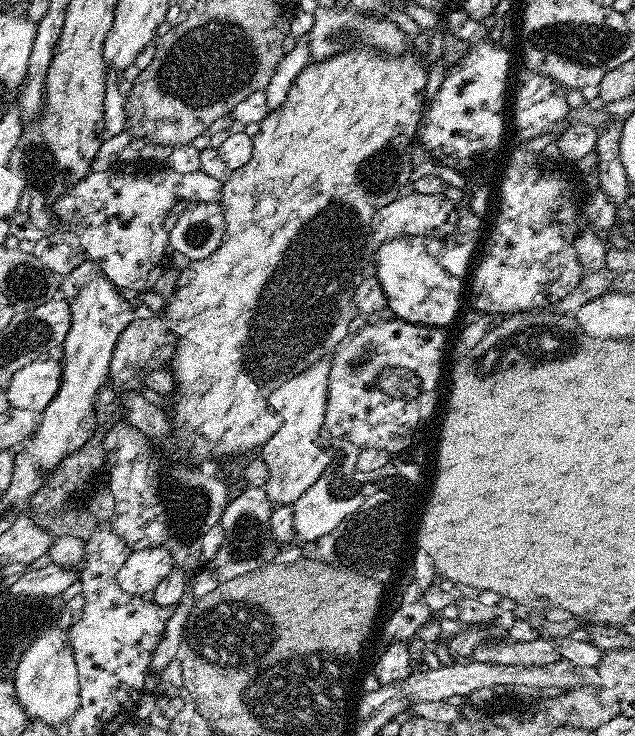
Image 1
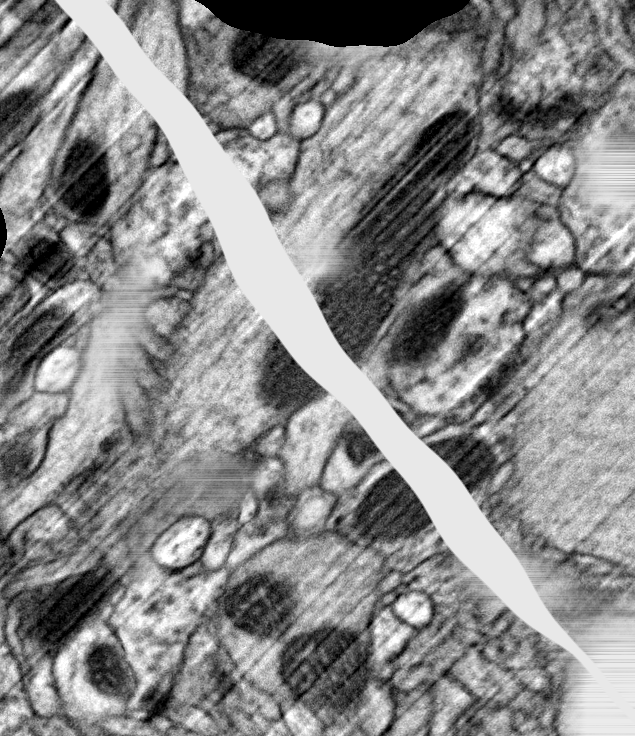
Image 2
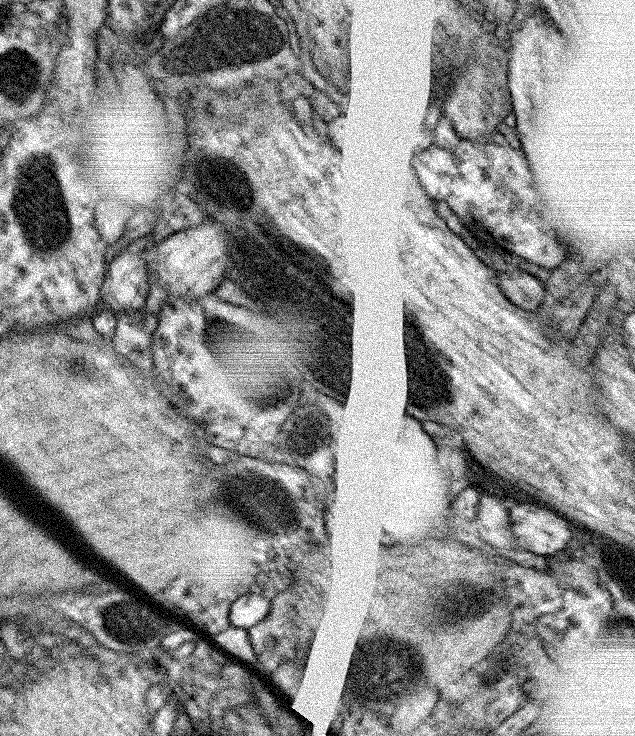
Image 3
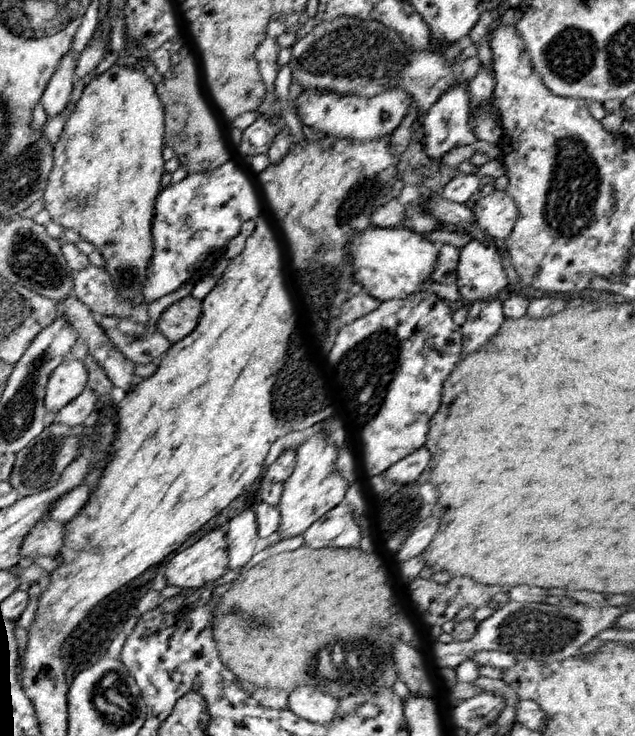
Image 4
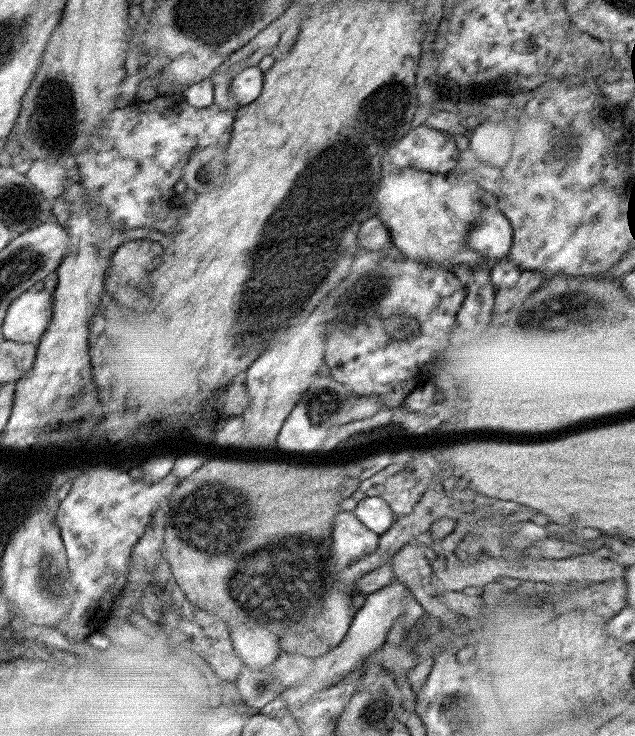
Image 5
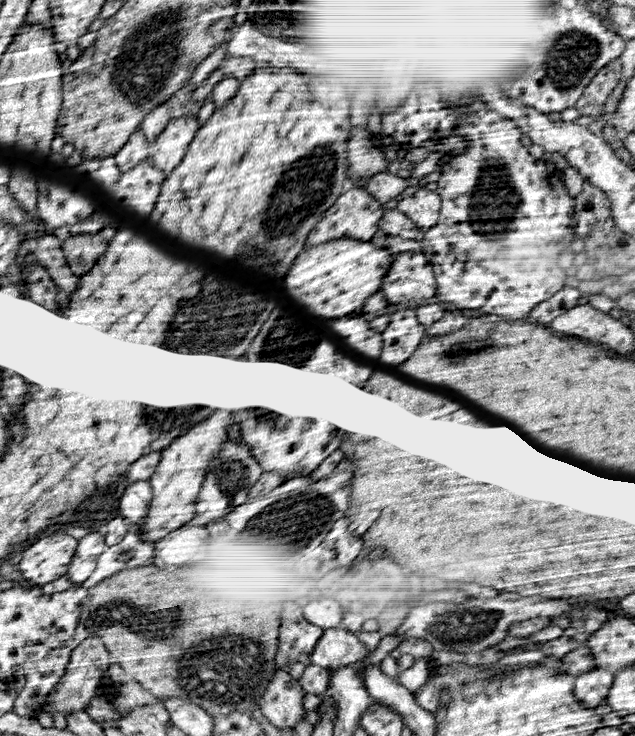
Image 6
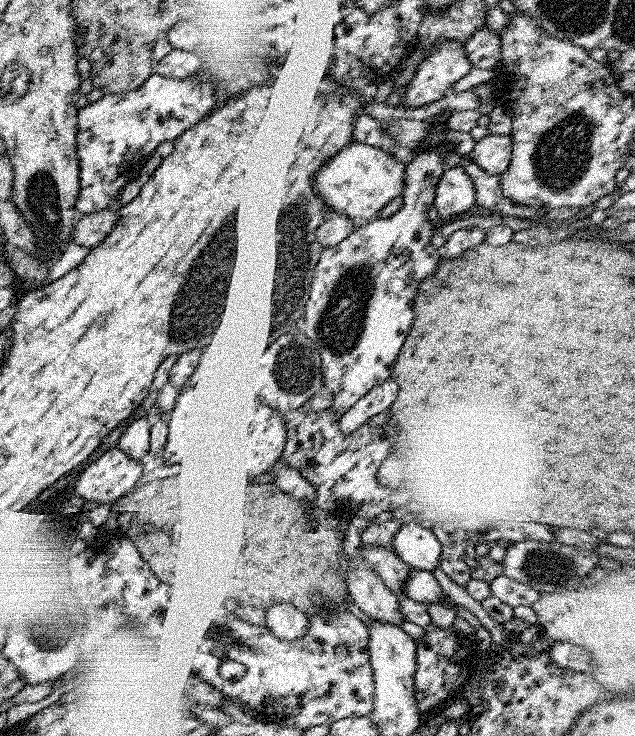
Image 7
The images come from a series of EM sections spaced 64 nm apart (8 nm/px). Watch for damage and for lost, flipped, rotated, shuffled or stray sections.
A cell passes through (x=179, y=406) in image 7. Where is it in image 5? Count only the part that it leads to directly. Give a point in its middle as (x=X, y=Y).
(x=272, y=385)

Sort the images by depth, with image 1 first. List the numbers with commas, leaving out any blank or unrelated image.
1, 5, 2, 6, 3, 4, 7

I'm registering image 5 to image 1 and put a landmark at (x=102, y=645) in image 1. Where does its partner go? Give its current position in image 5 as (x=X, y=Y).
(x=89, y=524)

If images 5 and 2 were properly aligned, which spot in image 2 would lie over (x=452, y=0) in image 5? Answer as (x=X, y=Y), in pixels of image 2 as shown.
(x=514, y=27)

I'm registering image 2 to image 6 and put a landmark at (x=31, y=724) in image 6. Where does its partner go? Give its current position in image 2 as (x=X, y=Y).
(x=147, y=726)

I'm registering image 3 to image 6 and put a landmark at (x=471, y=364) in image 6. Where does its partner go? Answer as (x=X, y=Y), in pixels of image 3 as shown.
(x=61, y=384)

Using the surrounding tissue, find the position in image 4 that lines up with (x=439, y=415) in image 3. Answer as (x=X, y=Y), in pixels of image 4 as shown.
(x=288, y=427)

